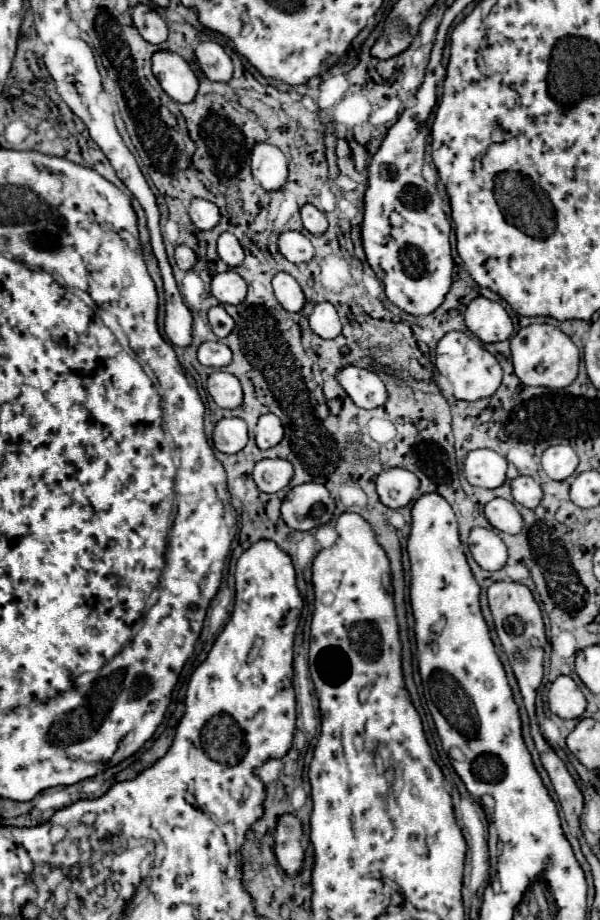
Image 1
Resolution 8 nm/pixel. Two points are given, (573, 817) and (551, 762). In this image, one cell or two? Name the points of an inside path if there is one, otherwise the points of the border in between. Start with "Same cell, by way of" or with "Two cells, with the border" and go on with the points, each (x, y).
Same cell, by way of (555, 776)

